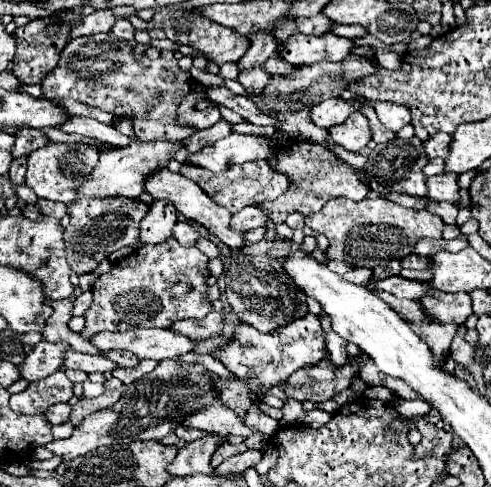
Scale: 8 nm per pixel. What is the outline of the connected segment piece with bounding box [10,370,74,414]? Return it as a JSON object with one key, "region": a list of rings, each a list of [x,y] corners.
{"region":[[[58,370],[44,380],[32,382],[24,392],[10,398],[10,408],[20,414],[44,414],[56,402],[68,402],[72,392],[72,382],[66,378],[64,370]]]}

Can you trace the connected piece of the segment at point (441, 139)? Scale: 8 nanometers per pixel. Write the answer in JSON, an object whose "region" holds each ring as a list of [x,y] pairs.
{"region":[[[436,134],[428,142],[424,142],[428,158],[446,158],[450,154],[450,134]]]}

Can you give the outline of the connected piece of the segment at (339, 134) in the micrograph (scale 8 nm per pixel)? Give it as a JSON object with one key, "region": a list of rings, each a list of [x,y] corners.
{"region":[[[356,112],[354,116],[350,116],[346,122],[334,126],[328,130],[330,138],[340,144],[342,148],[358,154],[362,148],[368,146],[368,142],[372,140],[372,128],[368,118],[362,112]]]}

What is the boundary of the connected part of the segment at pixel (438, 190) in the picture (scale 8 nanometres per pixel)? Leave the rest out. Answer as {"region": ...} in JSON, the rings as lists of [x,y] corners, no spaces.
{"region":[[[432,176],[428,178],[428,196],[432,200],[446,200],[454,206],[460,206],[460,186],[458,186],[458,176]]]}

